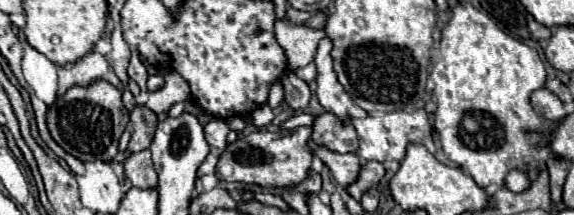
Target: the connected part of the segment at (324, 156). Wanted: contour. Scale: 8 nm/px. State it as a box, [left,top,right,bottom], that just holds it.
[311,145,361,187]

